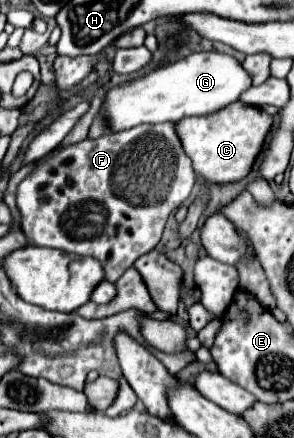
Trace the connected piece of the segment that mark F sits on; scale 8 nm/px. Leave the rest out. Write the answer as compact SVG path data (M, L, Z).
M141 124L127 132L115 132L53 150L49 158L19 184L17 206L21 212L21 228L35 246L97 258L105 268L105 280L115 282L139 256L159 244L167 216L189 198L195 180L195 170L179 144L175 124Z

